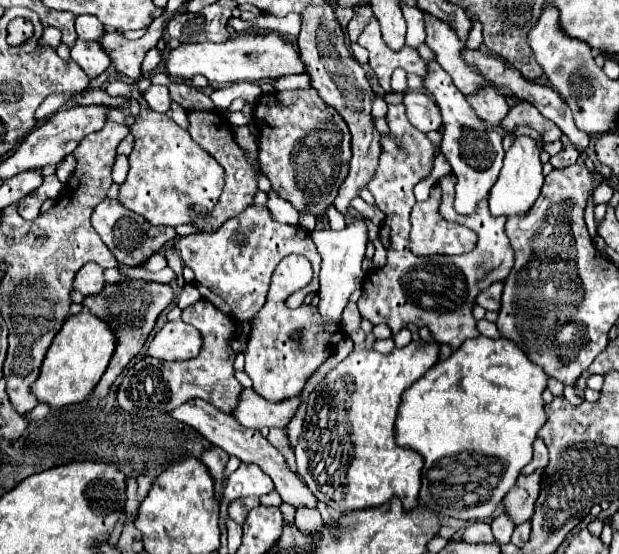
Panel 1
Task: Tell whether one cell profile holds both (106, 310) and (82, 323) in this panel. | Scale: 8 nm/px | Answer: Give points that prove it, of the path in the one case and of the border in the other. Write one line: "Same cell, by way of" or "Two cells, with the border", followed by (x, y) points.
Two cells, with the border (83, 311), (103, 320), (116, 338), (115, 353), (112, 355), (103, 377), (95, 386), (91, 396)

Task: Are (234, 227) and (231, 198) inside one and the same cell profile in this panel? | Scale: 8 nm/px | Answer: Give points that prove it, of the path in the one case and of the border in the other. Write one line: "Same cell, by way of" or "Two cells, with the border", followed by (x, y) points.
Two cells, with the border (197, 231), (215, 231), (229, 218), (242, 214), (243, 210), (253, 205)

